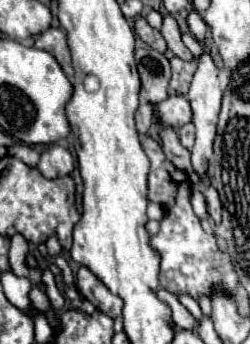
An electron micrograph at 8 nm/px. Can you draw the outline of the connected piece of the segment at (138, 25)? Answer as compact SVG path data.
M137 17L133 29L135 29L135 35L137 35L143 43L147 43L151 49L155 49L155 51L159 51L159 53L165 53L165 51L167 51L167 45L165 45L163 35L161 35L157 29L153 29L153 27L147 23L145 17Z

